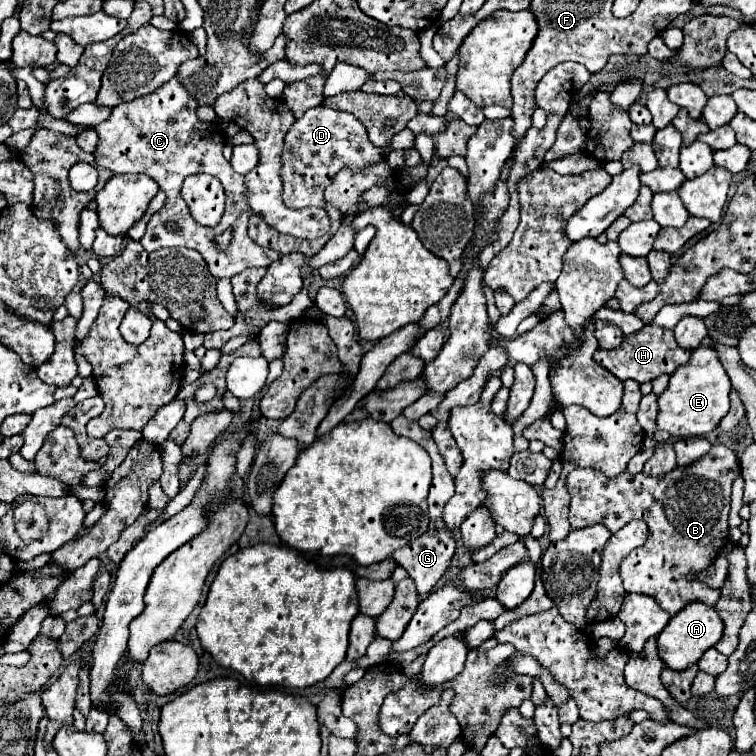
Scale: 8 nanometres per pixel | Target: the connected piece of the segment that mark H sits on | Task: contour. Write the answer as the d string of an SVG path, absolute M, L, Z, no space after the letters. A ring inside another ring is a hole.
M644 326L638 332L624 338L624 342L614 350L596 350L594 360L612 372L618 380L636 380L638 384L650 382L662 374L672 374L678 366L686 364L690 358L690 350L684 350L676 344L672 330L662 326Z

